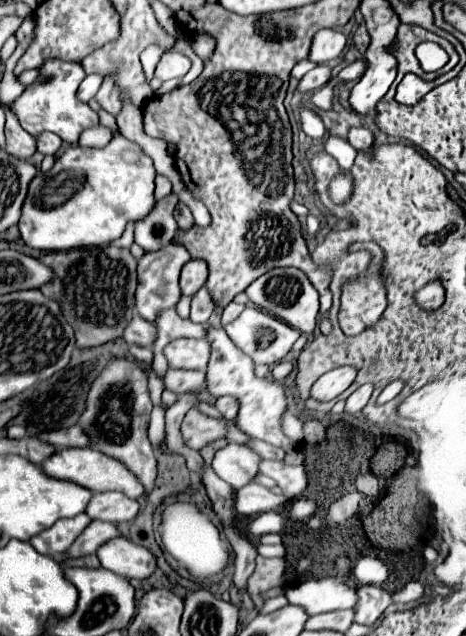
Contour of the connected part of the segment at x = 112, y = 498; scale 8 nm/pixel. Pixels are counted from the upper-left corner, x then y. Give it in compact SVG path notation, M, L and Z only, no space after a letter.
M112 491L112 493L96 493L90 499L90 505L86 507L86 515L92 517L92 521L110 521L110 523L122 523L132 521L138 513L140 505L134 499L128 499L126 495Z

